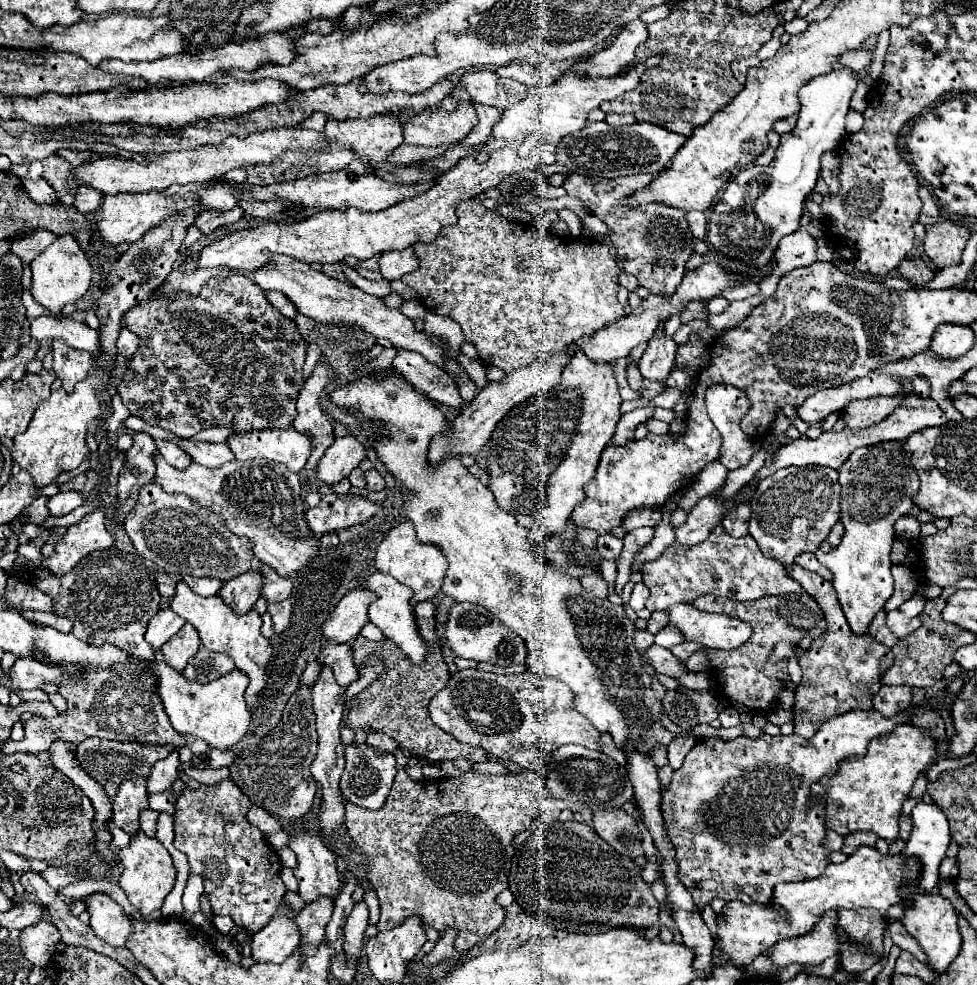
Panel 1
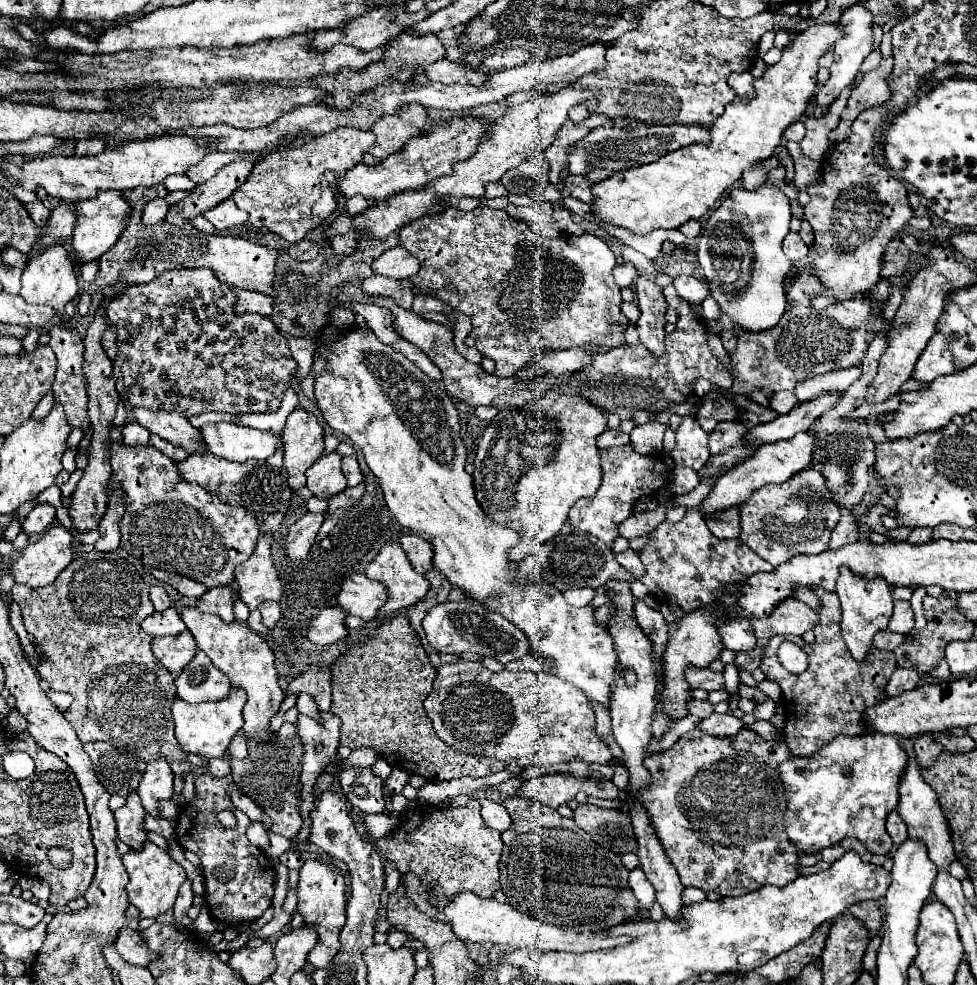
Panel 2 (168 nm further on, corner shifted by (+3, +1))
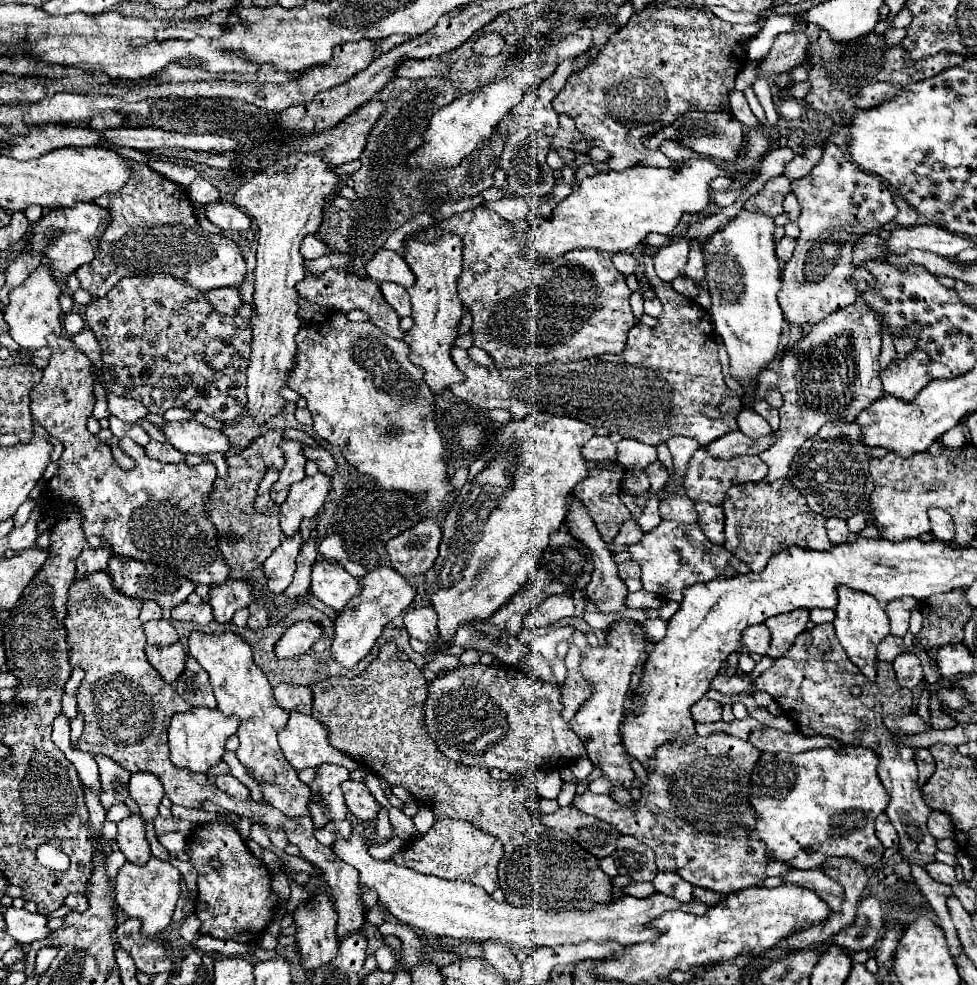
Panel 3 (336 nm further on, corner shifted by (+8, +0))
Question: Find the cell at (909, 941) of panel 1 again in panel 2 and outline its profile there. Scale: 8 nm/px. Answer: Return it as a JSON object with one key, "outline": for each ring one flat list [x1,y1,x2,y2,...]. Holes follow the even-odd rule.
{"outline":[[860,901,852,907,848,907,848,913,852,917,856,917,858,921,864,923,864,927,876,935,880,929,882,929,882,919,880,919,880,911,878,911,878,905,874,901]]}

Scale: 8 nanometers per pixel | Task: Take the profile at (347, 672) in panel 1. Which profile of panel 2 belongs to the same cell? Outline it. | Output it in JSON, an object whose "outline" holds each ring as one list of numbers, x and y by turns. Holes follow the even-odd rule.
{"outline":[[306,671,288,685,290,695,310,693,320,711,330,711,330,671]]}

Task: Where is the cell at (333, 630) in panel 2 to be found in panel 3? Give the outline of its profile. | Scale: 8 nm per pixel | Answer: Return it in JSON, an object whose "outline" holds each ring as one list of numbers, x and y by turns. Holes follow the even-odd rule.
{"outline":[[313,620,295,622,285,630,281,640,275,646,277,658,291,658,297,654,305,654,323,634,323,628]]}

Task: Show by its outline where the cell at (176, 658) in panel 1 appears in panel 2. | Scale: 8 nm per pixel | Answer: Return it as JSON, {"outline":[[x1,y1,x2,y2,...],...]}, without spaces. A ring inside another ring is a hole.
{"outline":[[184,631,180,635,170,635,170,637,156,637,152,641,154,657,172,675,180,675,180,671,192,661,196,651,198,651,198,647,196,647,190,631]]}

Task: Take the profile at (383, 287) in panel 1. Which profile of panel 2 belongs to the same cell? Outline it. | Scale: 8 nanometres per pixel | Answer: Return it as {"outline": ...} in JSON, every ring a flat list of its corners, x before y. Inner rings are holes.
{"outline":[[372,275,372,277,364,279,362,287,364,287,364,293,378,295,378,297,388,297,388,299,396,301,396,305,402,307,402,309,410,309,412,307,412,301,414,301,412,289,404,287,398,279]]}

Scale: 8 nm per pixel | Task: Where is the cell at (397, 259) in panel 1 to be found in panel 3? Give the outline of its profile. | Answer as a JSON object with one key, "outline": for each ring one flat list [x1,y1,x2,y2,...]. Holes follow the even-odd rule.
{"outline":[[381,248,365,266,367,274,375,282,395,282,403,288,409,288,415,282,411,268,405,264,405,258,393,250]]}

